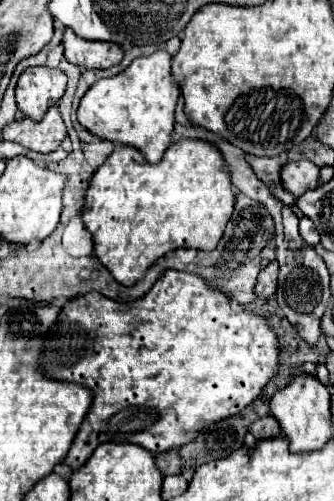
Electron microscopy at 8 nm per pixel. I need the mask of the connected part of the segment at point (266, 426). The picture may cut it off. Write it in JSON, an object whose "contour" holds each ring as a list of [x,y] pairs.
{"contour":[[[264,416],[260,420],[256,420],[252,426],[250,426],[250,434],[256,438],[256,440],[268,440],[268,438],[278,438],[282,434],[278,422],[274,416]]]}

